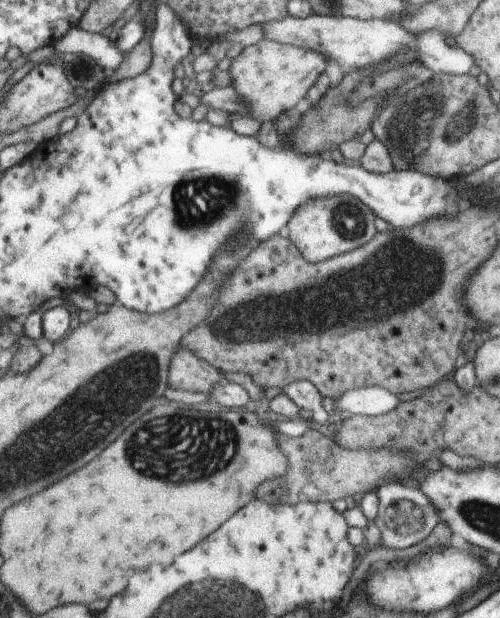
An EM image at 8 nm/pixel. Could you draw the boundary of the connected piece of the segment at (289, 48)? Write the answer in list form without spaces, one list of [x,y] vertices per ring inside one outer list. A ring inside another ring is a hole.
[[[264,38],[245,46],[230,60],[226,82],[228,87],[240,94],[242,104],[246,104],[243,116],[261,123],[264,118],[278,118],[297,108],[320,72],[326,68],[326,63],[322,53]]]

